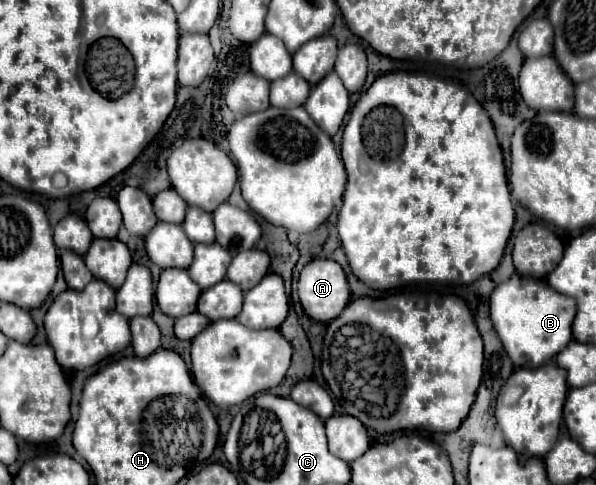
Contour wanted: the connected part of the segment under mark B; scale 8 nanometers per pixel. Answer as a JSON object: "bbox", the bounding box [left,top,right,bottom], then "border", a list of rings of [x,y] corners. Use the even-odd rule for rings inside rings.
{"bbox":[489,273,577,367],"border":[[[515,273],[493,289],[489,305],[493,327],[517,367],[525,367],[529,361],[533,367],[539,367],[549,357],[553,359],[571,341],[571,325],[577,311],[575,301],[573,297],[557,293],[541,279],[529,279]]]}

